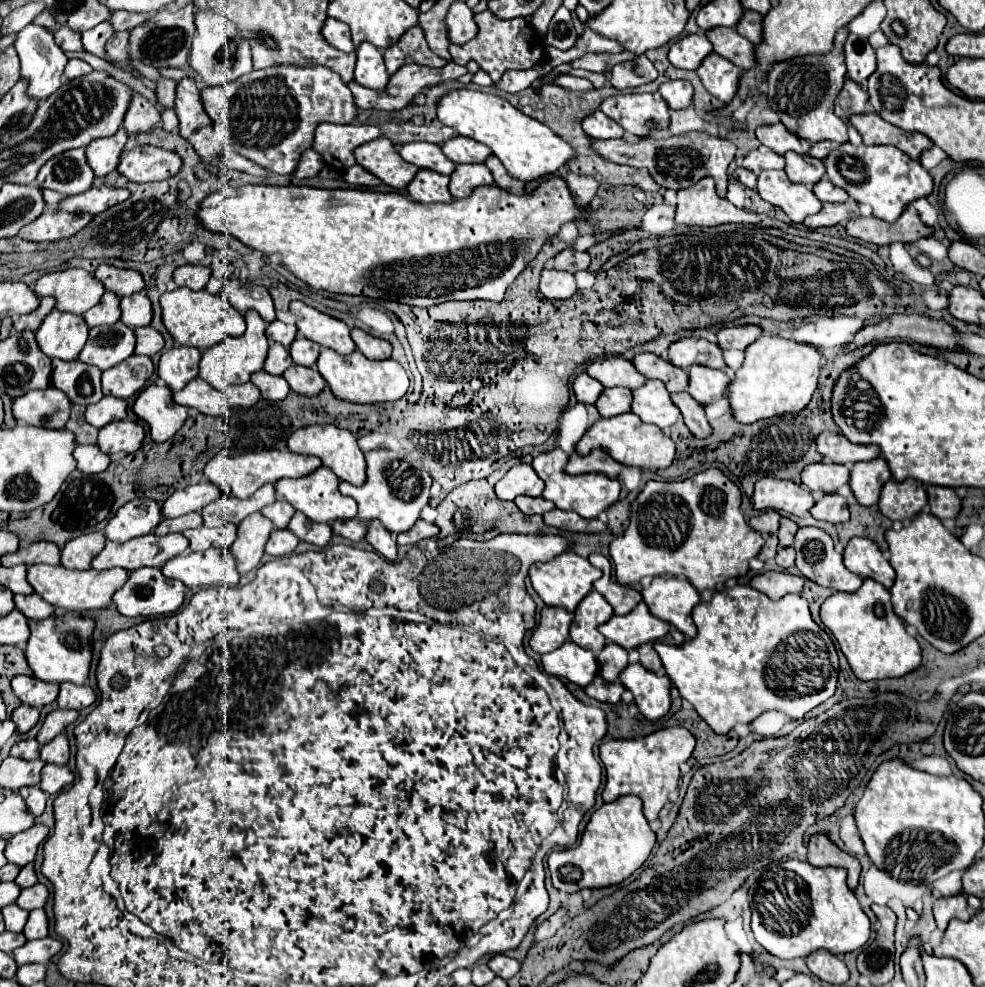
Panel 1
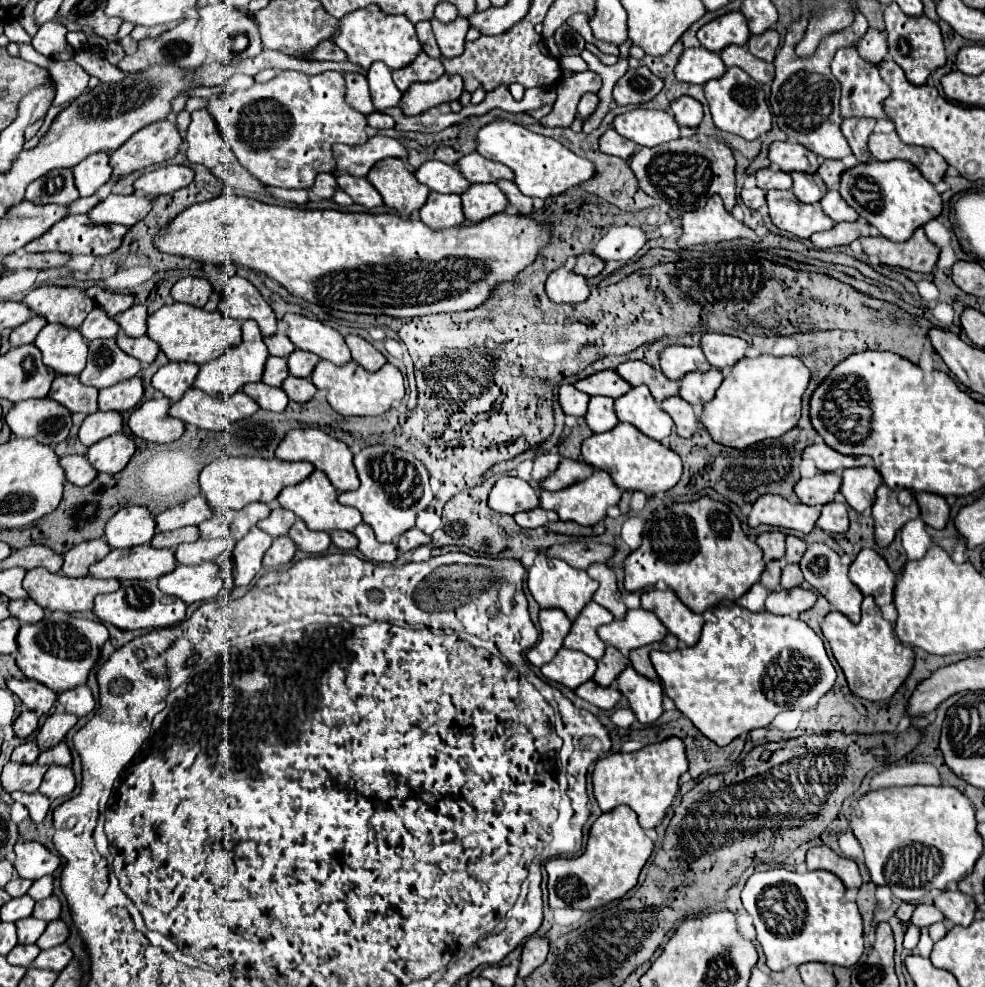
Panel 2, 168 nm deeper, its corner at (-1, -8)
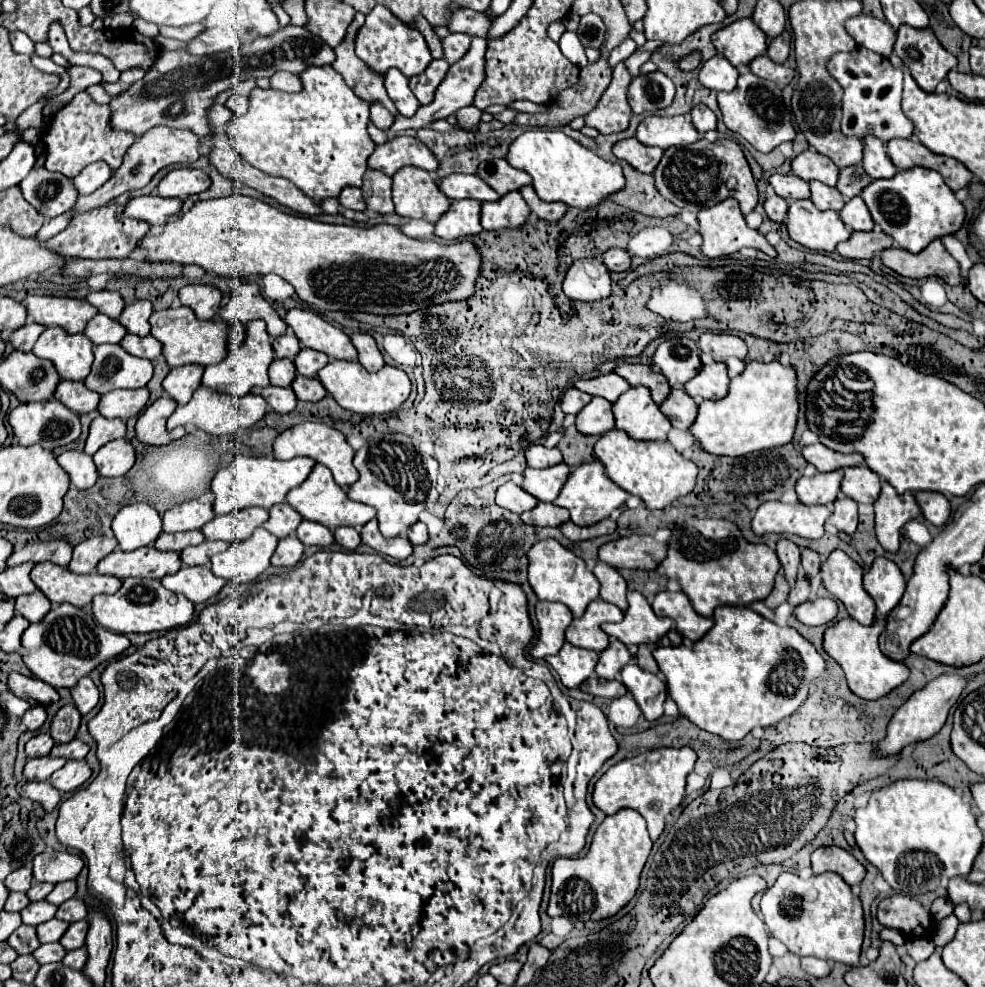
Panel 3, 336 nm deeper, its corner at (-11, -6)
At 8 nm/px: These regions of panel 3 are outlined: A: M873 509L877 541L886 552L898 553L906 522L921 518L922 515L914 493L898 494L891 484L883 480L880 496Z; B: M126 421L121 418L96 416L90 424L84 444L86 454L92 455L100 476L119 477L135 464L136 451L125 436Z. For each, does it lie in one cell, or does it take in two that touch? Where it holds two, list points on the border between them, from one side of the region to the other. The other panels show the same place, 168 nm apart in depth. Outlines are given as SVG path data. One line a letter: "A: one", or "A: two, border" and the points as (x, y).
A: one
B: two, border (122, 438), (119, 437), (108, 441), (92, 455)

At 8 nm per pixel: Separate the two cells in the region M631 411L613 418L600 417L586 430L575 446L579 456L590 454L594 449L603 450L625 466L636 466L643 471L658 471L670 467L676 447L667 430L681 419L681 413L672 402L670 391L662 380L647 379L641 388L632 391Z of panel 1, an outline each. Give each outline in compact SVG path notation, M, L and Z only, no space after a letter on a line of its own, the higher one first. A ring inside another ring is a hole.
M647 379L644 386L632 391L632 397L631 412L642 422L654 424L667 431L682 418L662 380Z
M631 411L613 416L613 418L600 417L586 430L575 446L575 451L579 456L588 455L594 449L607 452L609 456L622 465L636 466L643 471L650 470L653 472L670 467L676 453L674 441L666 430L660 429L654 424L642 422Z

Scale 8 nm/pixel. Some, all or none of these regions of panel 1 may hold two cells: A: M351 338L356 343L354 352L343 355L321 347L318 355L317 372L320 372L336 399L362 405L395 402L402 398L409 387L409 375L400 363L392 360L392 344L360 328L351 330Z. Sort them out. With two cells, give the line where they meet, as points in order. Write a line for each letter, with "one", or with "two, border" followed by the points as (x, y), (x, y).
A: two, border (357, 348), (370, 359), (390, 357)

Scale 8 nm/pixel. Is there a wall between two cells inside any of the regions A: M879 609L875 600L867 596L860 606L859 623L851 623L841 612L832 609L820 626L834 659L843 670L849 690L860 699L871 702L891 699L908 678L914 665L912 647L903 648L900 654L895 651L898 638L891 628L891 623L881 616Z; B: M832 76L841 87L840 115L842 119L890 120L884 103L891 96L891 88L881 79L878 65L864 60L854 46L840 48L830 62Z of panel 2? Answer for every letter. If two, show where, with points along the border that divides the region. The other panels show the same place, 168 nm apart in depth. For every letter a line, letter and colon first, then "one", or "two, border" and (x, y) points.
A: one
B: one

